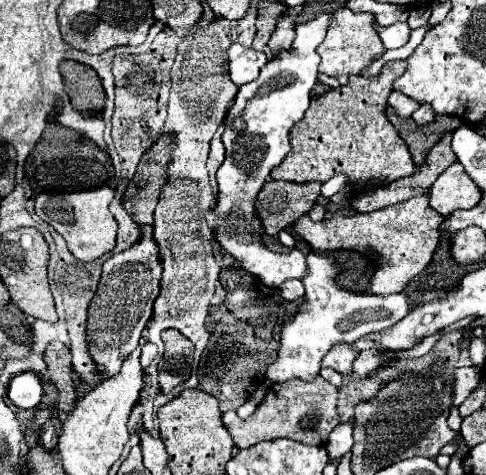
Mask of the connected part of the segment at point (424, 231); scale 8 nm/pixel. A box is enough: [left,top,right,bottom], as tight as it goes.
[296,192,444,294]

